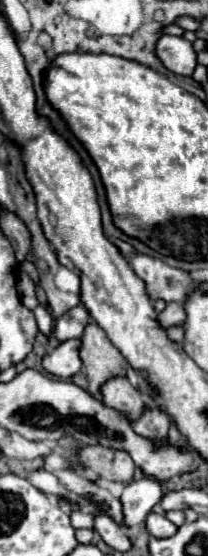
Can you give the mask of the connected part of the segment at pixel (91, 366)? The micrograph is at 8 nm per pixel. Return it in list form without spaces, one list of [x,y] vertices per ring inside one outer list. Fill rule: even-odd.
[[[89,324],[85,328],[81,344],[81,372],[89,380],[87,392],[99,398],[101,386],[105,382],[109,382],[115,376],[127,376],[129,364],[123,358],[123,354],[111,344],[111,340],[107,340],[107,334],[97,324]]]

